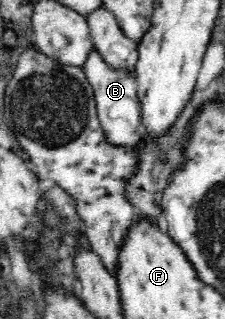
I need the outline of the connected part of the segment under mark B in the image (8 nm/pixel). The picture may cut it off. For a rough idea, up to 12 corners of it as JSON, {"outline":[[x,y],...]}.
{"outline":[[92,48],[83,66],[106,141],[142,138],[134,70]]}

